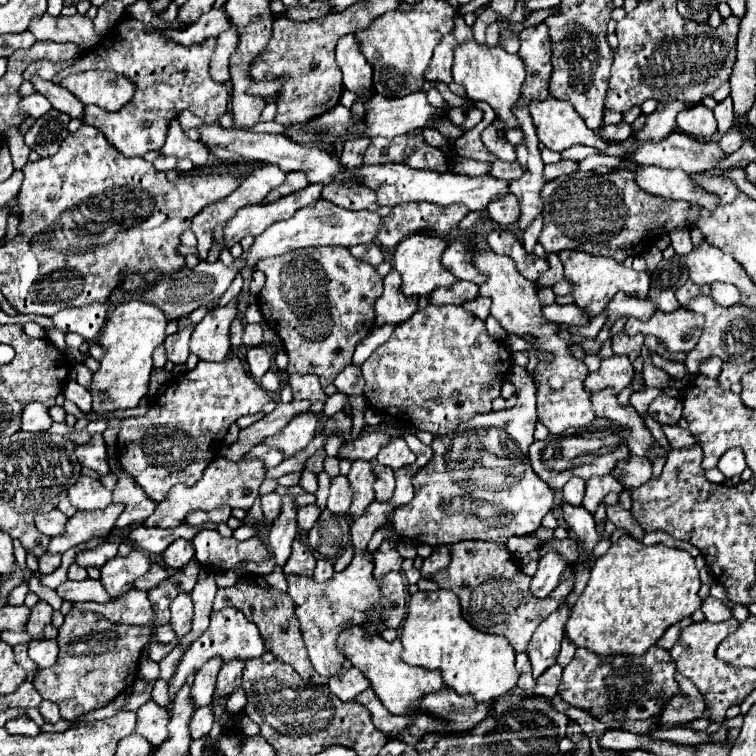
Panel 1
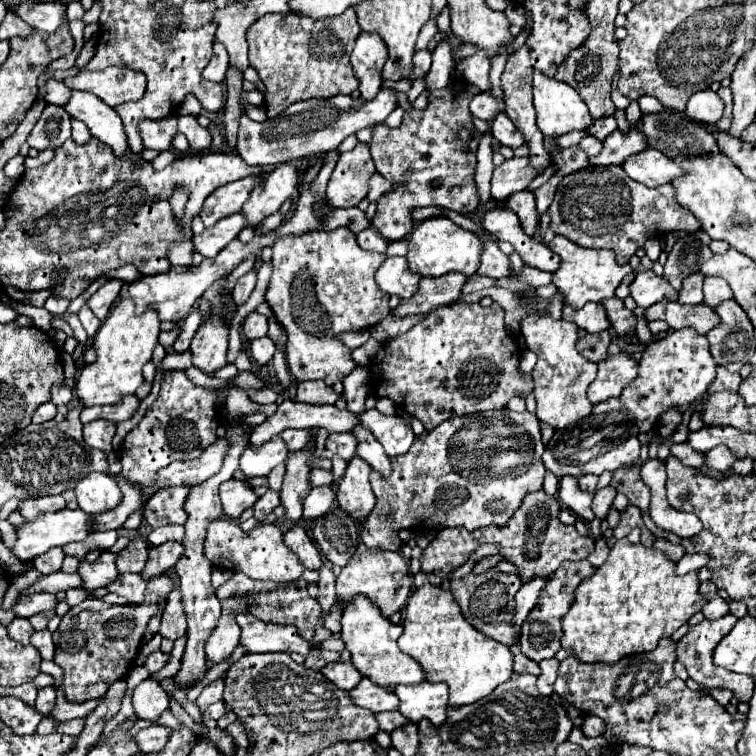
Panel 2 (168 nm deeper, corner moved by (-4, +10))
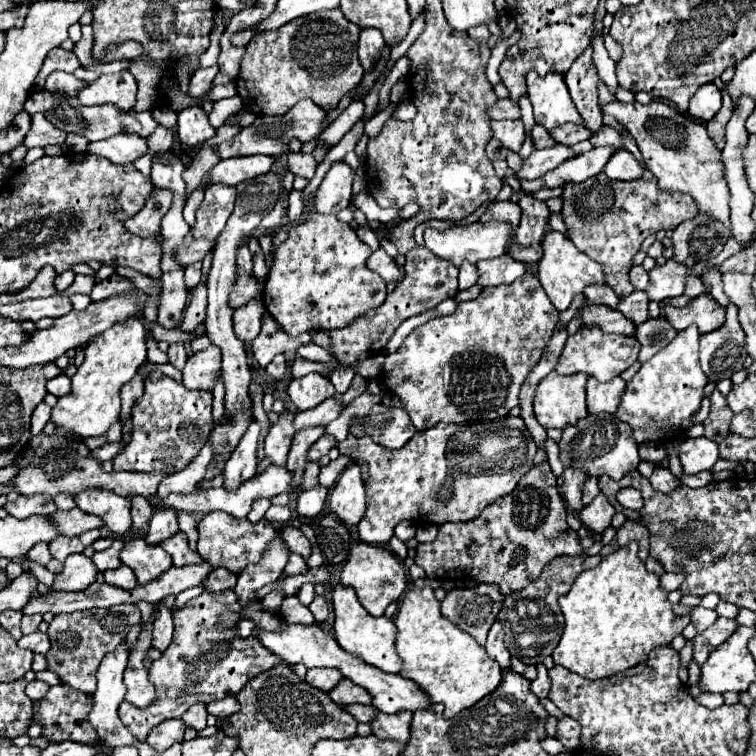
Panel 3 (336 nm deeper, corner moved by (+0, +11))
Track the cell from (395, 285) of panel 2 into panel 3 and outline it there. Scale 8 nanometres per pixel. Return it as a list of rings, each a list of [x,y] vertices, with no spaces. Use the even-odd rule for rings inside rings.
[[[382,247],[374,251],[366,263],[366,267],[374,273],[378,273],[386,283],[400,283],[406,275],[404,267],[400,267]]]

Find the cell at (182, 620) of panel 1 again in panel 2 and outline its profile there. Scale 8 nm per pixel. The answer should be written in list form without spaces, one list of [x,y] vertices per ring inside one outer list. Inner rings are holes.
[[[178,588],[170,592],[158,632],[162,634],[162,638],[170,638],[170,640],[176,640],[186,634],[186,616],[182,608],[182,594]]]

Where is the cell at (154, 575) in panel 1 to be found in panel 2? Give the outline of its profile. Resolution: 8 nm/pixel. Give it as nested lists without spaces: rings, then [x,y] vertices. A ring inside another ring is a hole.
[[[136,536],[118,554],[116,566],[118,566],[120,572],[142,572],[146,558],[148,558],[148,544],[144,540],[138,540],[138,536]]]

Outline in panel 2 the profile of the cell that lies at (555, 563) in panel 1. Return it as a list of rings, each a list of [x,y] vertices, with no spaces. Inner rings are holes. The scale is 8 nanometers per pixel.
[[[534,578],[534,580],[526,582],[526,584],[522,584],[522,588],[518,590],[518,594],[516,594],[516,608],[514,608],[514,628],[516,630],[520,630],[522,622],[528,616],[528,612],[536,606],[538,594],[544,588],[544,584],[546,584],[544,578]]]

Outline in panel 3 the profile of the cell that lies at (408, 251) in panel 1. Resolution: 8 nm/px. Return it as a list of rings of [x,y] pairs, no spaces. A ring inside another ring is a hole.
[[[470,223],[464,227],[450,227],[450,229],[434,229],[434,227],[426,227],[424,231],[424,245],[438,257],[450,261],[452,265],[460,267],[464,261],[468,263],[478,263],[482,259],[492,259],[492,257],[500,257],[506,253],[506,243],[510,237],[510,225],[506,223]]]

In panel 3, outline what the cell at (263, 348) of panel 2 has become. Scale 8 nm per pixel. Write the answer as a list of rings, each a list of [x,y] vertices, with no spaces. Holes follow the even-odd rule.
[[[266,317],[262,321],[260,335],[252,343],[252,353],[254,353],[256,361],[260,363],[260,367],[266,367],[274,355],[286,353],[286,351],[296,353],[299,347],[310,343],[312,343],[312,337],[308,332],[296,338],[286,337],[286,333],[282,333],[280,325],[272,317]]]

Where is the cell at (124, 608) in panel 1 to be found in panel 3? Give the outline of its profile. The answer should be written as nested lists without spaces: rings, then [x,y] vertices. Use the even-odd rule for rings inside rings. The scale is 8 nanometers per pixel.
[[[122,565],[122,567],[114,569],[114,571],[106,571],[106,573],[104,573],[104,579],[106,579],[108,585],[120,587],[120,589],[128,589],[128,591],[138,585],[134,573],[132,573],[126,565]]]

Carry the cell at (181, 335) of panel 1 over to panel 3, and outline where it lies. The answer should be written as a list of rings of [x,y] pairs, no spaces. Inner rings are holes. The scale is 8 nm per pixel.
[[[172,343],[170,349],[168,349],[168,357],[170,357],[170,363],[176,367],[176,369],[184,369],[184,363],[188,359],[186,355],[186,349],[184,349],[184,343]]]

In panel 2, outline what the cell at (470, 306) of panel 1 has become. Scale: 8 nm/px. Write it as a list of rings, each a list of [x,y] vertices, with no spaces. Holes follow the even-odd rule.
[[[474,274],[474,276],[468,276],[466,286],[462,288],[462,292],[470,294],[470,292],[480,292],[480,290],[486,290],[486,288],[492,288],[492,286],[494,286],[494,278]]]

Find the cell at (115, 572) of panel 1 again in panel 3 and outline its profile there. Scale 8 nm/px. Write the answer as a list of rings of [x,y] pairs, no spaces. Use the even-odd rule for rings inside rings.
[[[82,553],[70,555],[64,561],[64,571],[56,575],[50,591],[84,591],[96,581],[98,569],[94,561]]]

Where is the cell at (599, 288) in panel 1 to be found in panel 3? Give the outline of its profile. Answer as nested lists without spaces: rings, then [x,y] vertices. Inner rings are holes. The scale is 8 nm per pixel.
[[[548,231],[542,239],[542,249],[544,249],[544,255],[540,259],[540,273],[538,273],[538,279],[546,291],[546,295],[550,297],[552,305],[558,309],[558,311],[566,311],[572,303],[572,299],[578,295],[578,293],[584,293],[584,289],[588,285],[604,285],[606,283],[606,277],[604,277],[604,265],[602,263],[596,263],[594,259],[586,257],[584,253],[580,253],[572,241],[568,237],[564,237],[562,233],[558,231]]]

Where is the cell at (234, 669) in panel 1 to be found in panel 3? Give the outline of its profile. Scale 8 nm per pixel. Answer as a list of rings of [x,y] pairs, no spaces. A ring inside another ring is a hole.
[[[194,703],[194,705],[182,715],[182,721],[184,721],[186,725],[190,725],[190,727],[202,731],[202,729],[206,727],[206,717],[208,717],[208,713],[206,713],[206,705],[202,705],[202,703]]]

